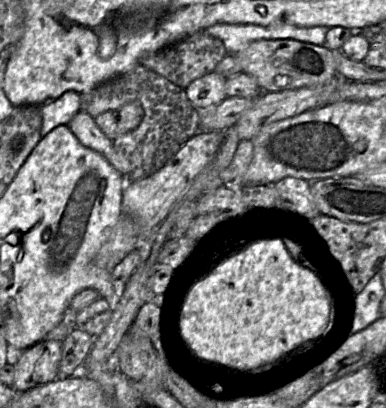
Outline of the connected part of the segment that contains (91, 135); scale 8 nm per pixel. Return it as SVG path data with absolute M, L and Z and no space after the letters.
M79 110L68 123L68 127L83 146L104 156L128 181L129 163L117 153L112 140L97 126L94 117Z

